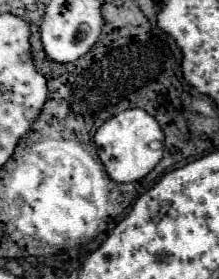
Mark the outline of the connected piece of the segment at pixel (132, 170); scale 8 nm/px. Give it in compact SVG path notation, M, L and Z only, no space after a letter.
M126 109L112 119L108 119L94 135L98 157L116 183L130 183L146 177L154 165L162 159L164 151L164 133L156 119L148 115L144 109Z

